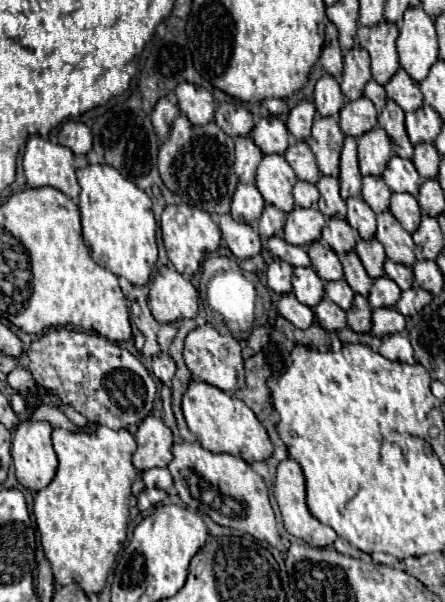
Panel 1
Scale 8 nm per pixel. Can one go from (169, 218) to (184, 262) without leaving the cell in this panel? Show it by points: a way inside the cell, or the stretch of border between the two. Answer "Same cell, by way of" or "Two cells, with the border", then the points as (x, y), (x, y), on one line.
Same cell, by way of (183, 247)

